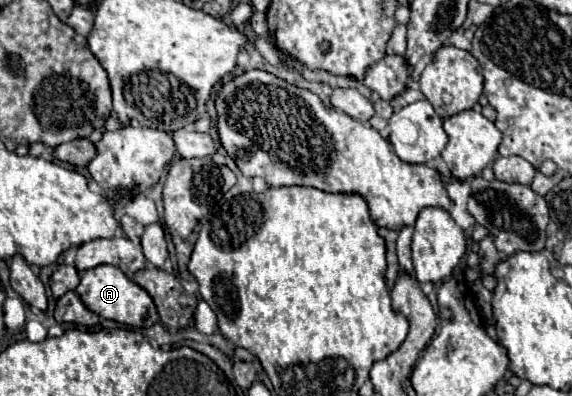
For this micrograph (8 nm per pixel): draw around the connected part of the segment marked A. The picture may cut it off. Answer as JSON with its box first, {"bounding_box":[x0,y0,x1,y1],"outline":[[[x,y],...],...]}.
{"bounding_box":[76,264,160,328],"outline":[[[102,264],[96,268],[84,270],[80,276],[80,284],[78,284],[76,292],[80,294],[82,302],[102,318],[116,320],[120,324],[128,324],[132,328],[148,328],[160,320],[158,312],[156,312],[156,304],[150,298],[150,294],[142,286],[132,282],[118,266]]]}

